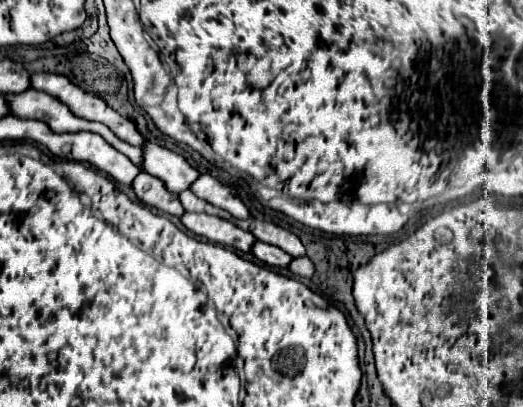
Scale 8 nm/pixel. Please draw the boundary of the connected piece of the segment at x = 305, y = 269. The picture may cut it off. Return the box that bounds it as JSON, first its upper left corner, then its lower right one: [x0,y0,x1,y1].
[287,256,315,278]

